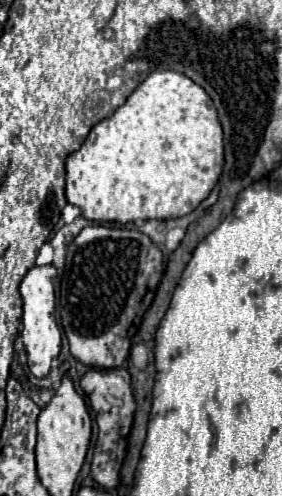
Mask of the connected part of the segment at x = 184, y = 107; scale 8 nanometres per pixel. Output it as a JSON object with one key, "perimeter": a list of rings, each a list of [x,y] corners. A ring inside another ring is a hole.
{"perimeter":[[[153,71],[131,95],[129,99],[113,113],[113,117],[97,123],[89,137],[85,139],[85,143],[81,145],[79,151],[75,151],[73,155],[67,157],[67,185],[65,185],[65,193],[67,193],[67,201],[75,207],[81,209],[83,217],[87,221],[109,221],[109,223],[131,223],[137,219],[175,219],[175,217],[183,217],[187,213],[191,213],[203,199],[207,199],[207,195],[211,193],[211,189],[215,187],[215,183],[221,177],[223,171],[223,129],[217,117],[217,109],[211,101],[211,97],[197,85],[193,83],[189,77],[185,77],[179,71]]]}

